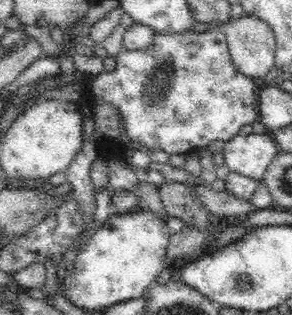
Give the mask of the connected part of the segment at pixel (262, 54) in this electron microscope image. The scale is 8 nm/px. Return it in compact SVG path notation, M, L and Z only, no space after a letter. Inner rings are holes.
M242 16L221 26L236 71L252 78L264 77L275 65L273 30L258 17Z

